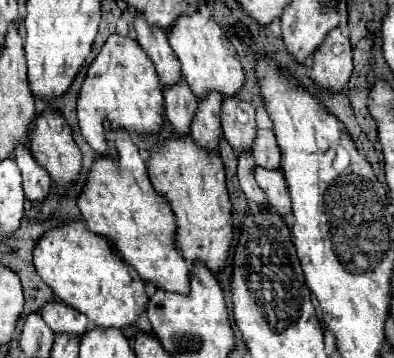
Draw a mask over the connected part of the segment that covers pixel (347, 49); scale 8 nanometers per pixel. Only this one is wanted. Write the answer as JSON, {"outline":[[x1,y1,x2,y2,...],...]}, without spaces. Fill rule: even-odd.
{"outline":[[335,28,327,34,321,50,315,52,309,78,325,92,341,92,347,86,351,72,351,44,343,32]]}

